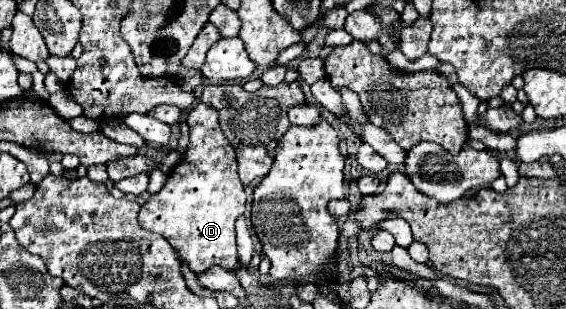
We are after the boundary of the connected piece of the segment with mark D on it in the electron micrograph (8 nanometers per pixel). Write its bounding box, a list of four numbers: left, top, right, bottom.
[138,103,258,289]

